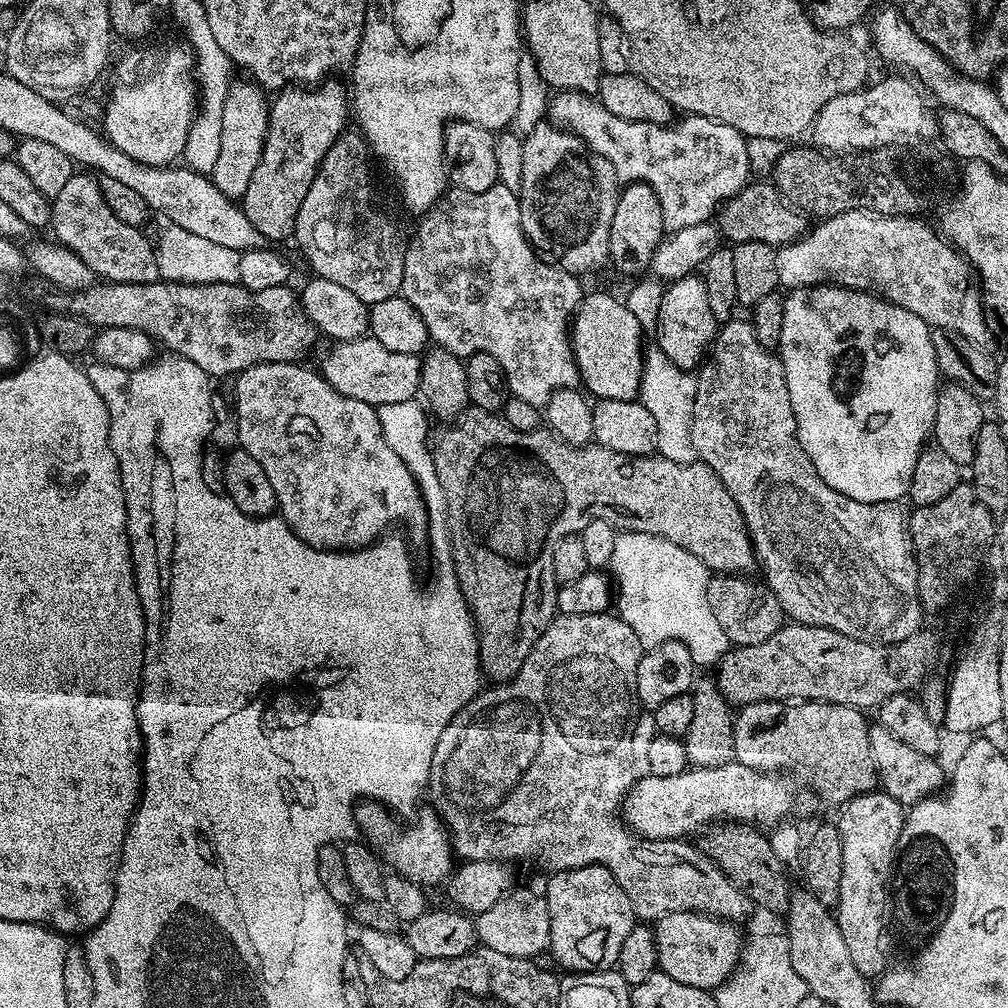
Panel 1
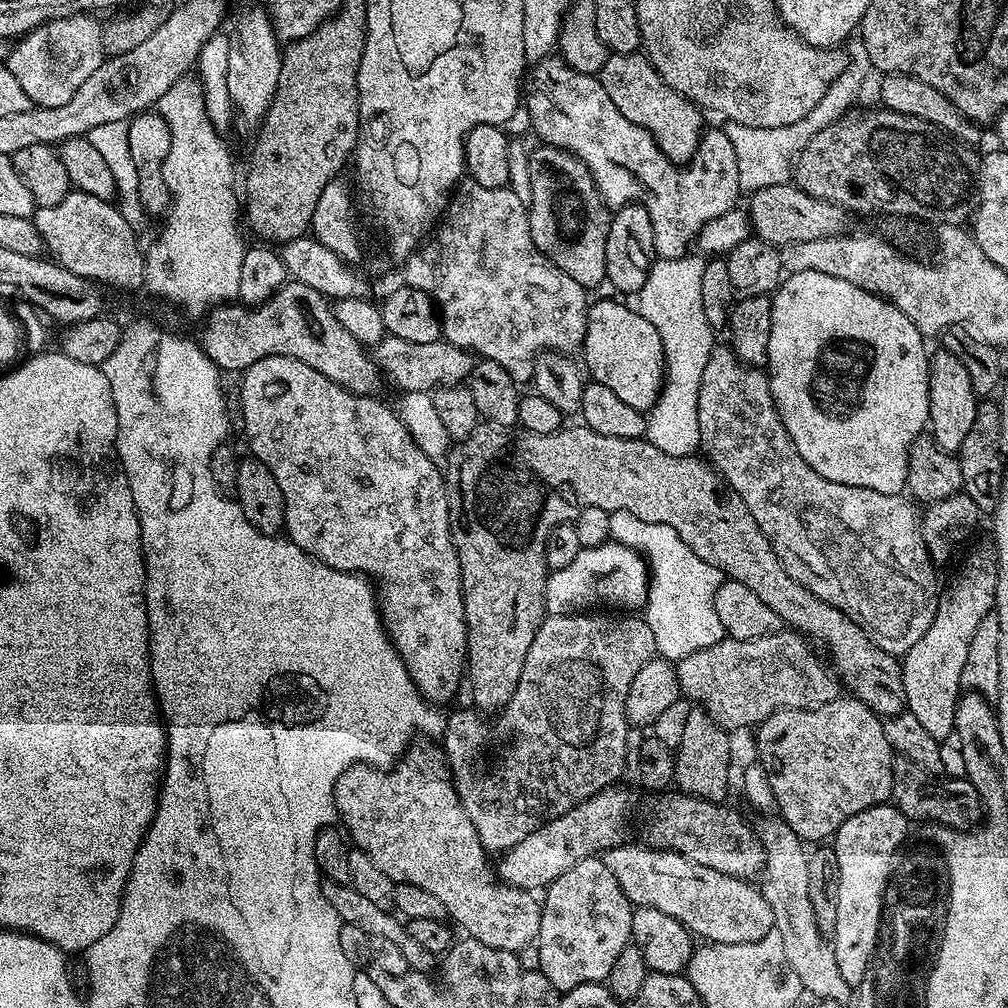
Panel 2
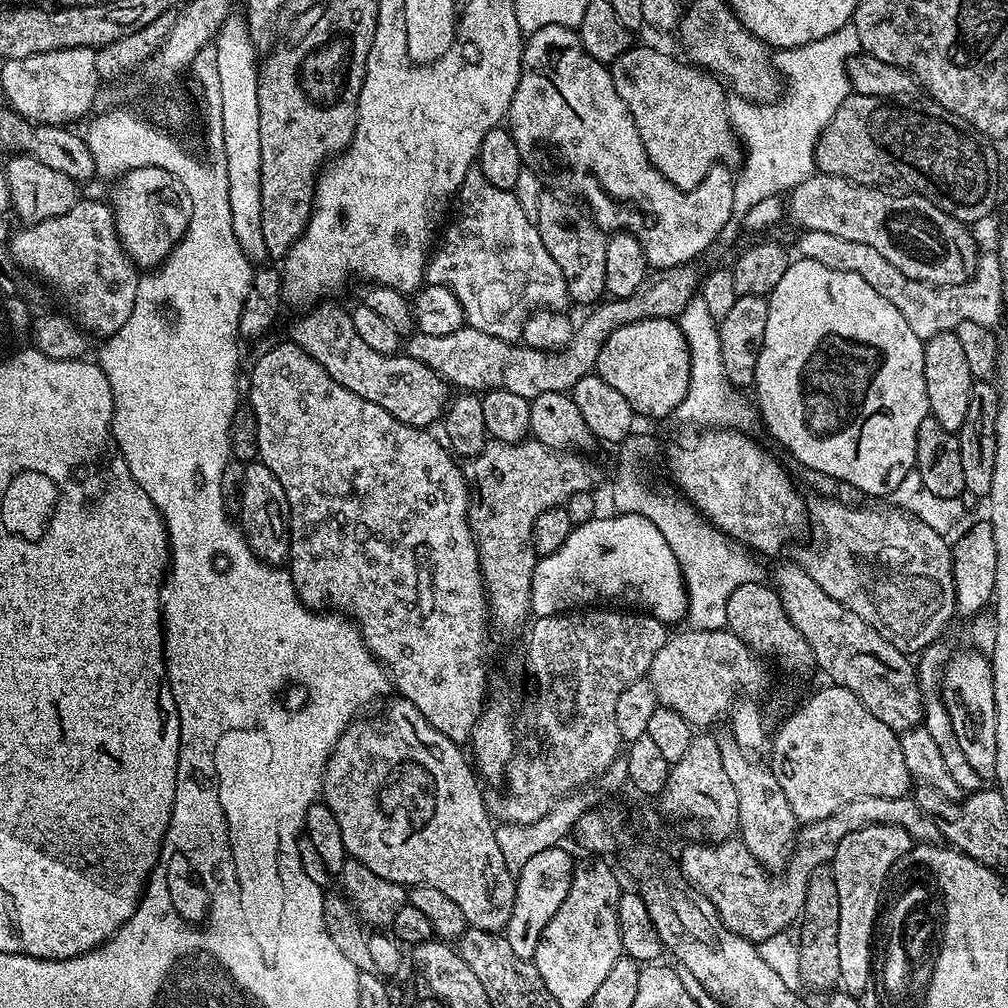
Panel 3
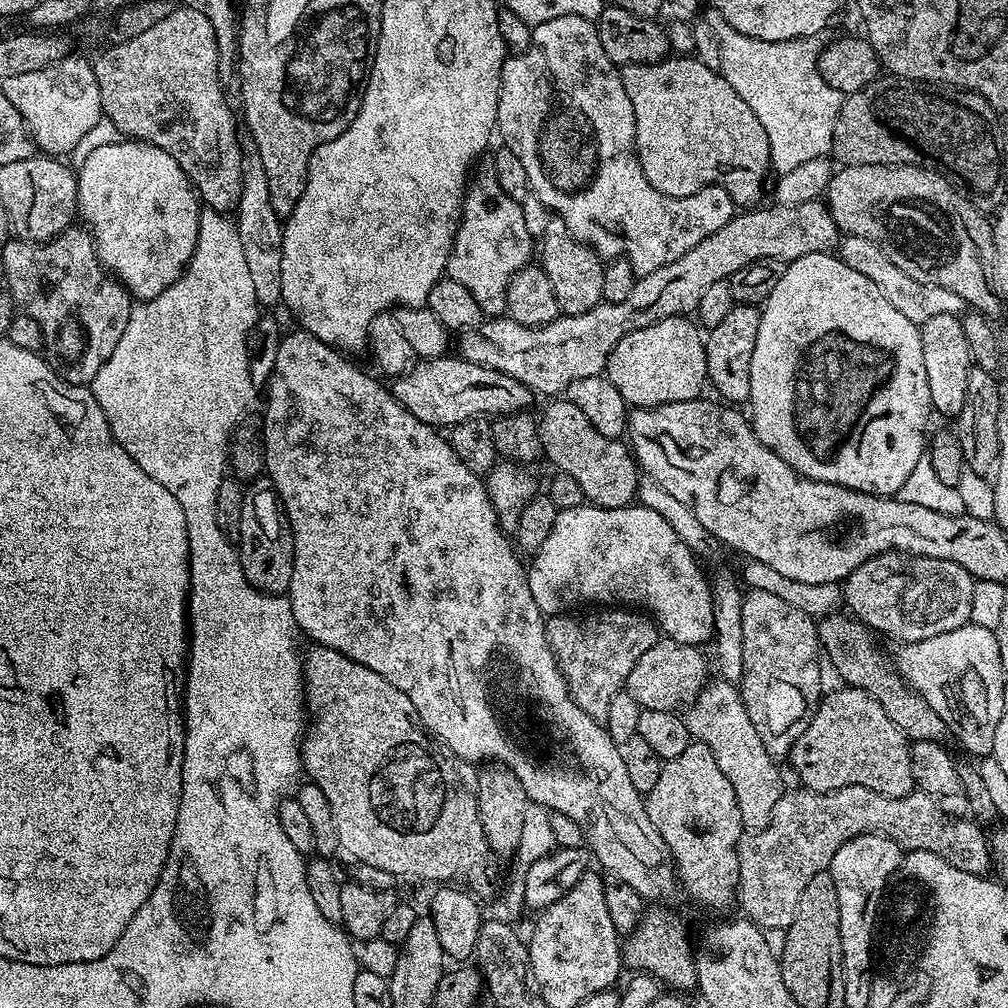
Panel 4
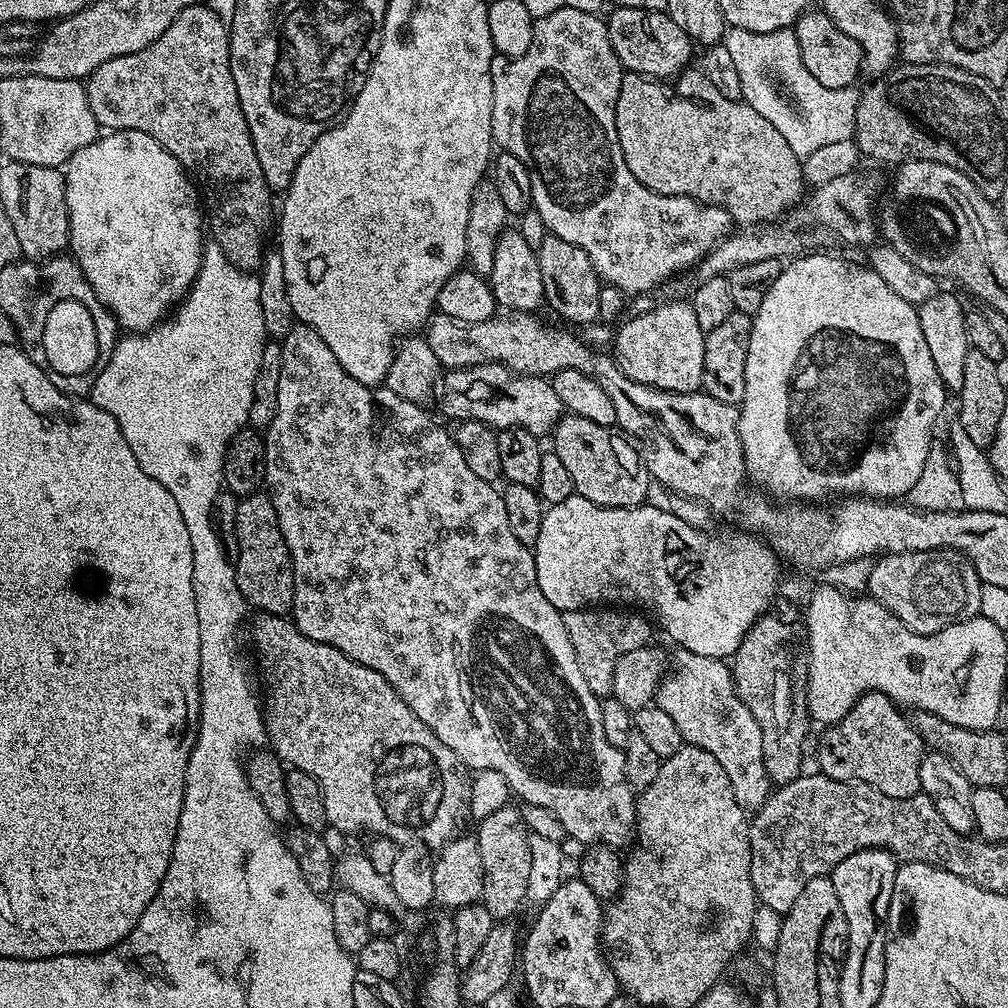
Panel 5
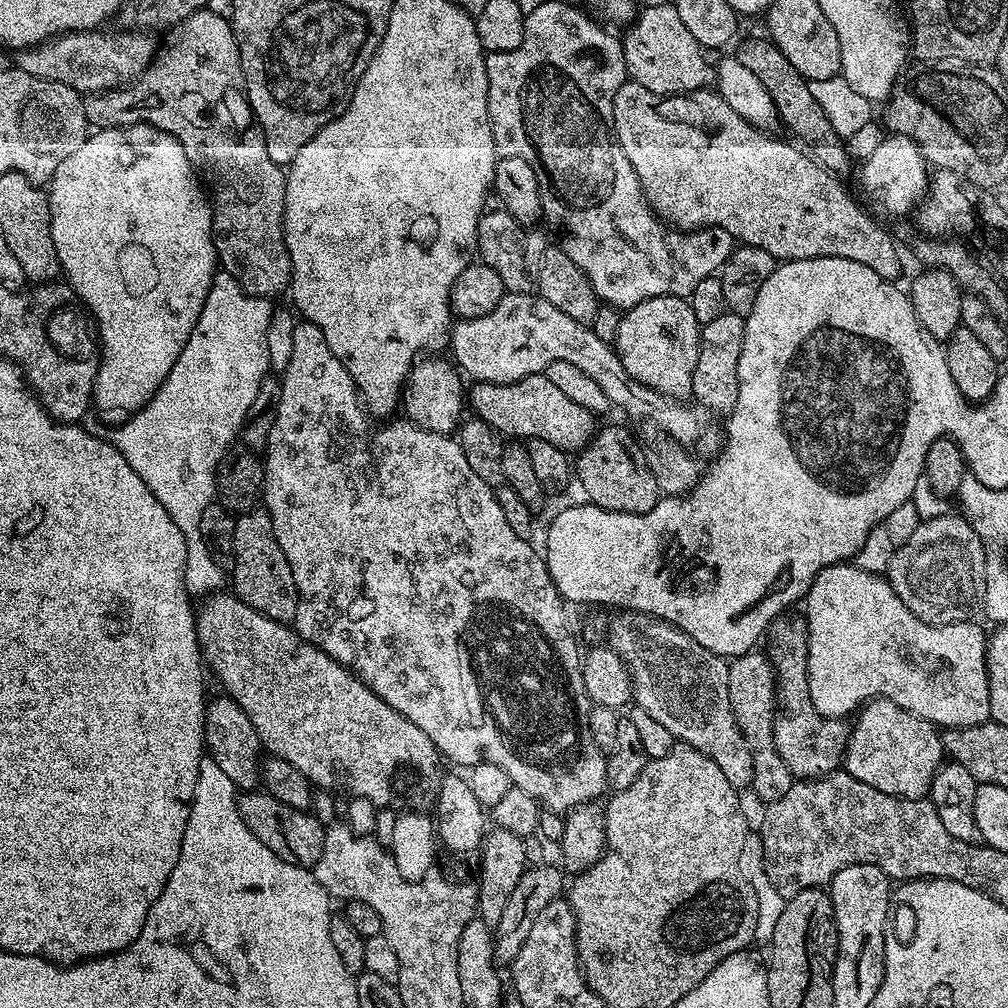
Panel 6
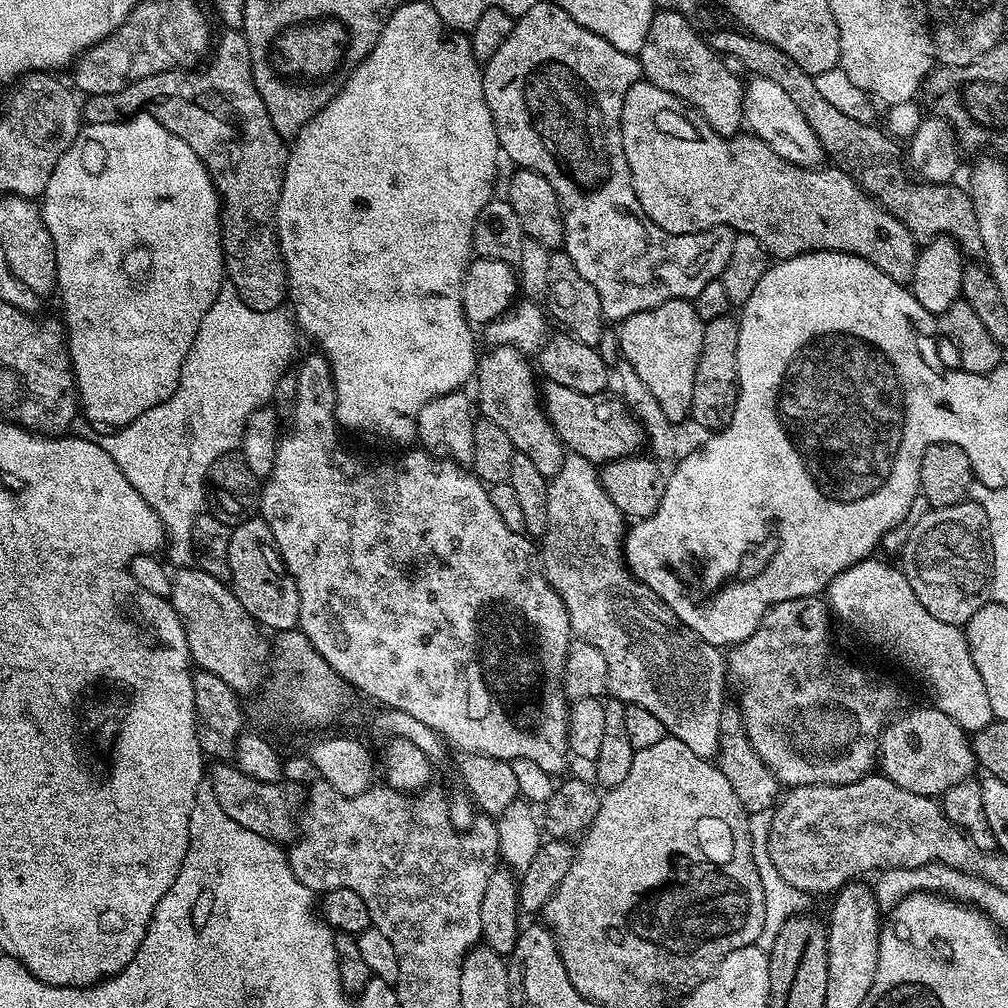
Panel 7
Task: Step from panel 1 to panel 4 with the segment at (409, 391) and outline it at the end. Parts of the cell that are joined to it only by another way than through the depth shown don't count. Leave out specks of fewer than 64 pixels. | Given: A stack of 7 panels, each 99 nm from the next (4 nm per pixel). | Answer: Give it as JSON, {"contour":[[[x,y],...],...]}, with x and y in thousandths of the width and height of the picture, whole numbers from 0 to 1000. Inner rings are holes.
{"contour":[[[808,197],[794,200],[792,203],[776,203],[767,201],[766,206],[750,204],[745,208],[738,208],[735,212],[727,213],[716,228],[704,232],[704,236],[696,236],[688,248],[681,248],[677,256],[669,256],[669,260],[661,260],[661,264],[653,264],[645,272],[634,275],[625,288],[625,293],[618,300],[593,301],[581,312],[569,312],[568,313],[554,313],[551,317],[536,324],[524,324],[505,316],[503,313],[491,315],[477,316],[471,325],[457,328],[456,346],[454,352],[457,357],[465,357],[471,361],[479,361],[482,365],[489,365],[495,369],[501,369],[506,375],[518,379],[525,389],[535,391],[540,395],[548,395],[559,390],[565,383],[565,379],[573,379],[573,375],[585,375],[594,373],[600,368],[603,360],[603,352],[629,327],[637,327],[637,323],[645,323],[649,319],[657,319],[657,315],[666,313],[686,314],[690,309],[692,300],[696,300],[696,291],[708,280],[713,278],[725,278],[727,272],[736,268],[736,264],[744,264],[744,260],[753,258],[776,258],[785,260],[796,256],[805,250],[820,250],[828,247],[831,242],[831,227],[827,216],[821,211],[820,201]]]}

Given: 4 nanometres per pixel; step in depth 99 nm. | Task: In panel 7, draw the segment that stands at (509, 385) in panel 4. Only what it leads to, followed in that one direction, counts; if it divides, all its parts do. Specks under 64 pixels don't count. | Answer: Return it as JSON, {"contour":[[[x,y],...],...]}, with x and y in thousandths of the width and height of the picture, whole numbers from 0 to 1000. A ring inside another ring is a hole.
{"contour":[[[546,377],[538,385],[538,408],[561,445],[581,454],[586,460],[598,462],[604,456],[630,452],[640,443],[639,426],[611,392],[599,389],[573,391],[573,387],[562,387],[562,383],[554,383],[554,379]]]}

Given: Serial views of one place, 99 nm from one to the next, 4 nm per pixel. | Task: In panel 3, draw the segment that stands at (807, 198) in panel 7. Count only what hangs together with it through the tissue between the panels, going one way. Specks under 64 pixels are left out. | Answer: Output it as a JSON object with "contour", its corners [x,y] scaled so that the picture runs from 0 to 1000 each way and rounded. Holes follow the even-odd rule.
{"contour":[[[628,46],[607,61],[605,70],[609,89],[613,89],[613,97],[617,97],[625,109],[629,125],[633,125],[633,137],[637,137],[645,161],[665,182],[684,190],[700,177],[708,163],[726,161],[722,159],[729,155],[731,158],[732,136],[724,118],[724,103],[722,107],[722,99],[718,96],[719,84],[697,67],[676,60],[670,60],[665,53],[654,52],[651,48]]]}

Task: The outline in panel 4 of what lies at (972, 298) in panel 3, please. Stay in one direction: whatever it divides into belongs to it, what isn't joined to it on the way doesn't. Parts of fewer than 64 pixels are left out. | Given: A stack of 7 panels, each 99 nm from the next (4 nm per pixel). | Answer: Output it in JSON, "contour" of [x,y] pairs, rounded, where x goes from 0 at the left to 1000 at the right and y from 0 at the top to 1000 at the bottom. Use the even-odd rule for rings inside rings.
{"contour":[[[834,233],[831,238],[831,253],[835,260],[839,260],[839,264],[843,264],[843,268],[859,272],[859,276],[863,276],[863,280],[867,280],[867,284],[875,288],[883,304],[887,304],[887,308],[891,308],[894,312],[899,312],[899,315],[903,315],[903,319],[907,319],[910,323],[917,321],[919,315],[927,315],[927,312],[952,313],[957,309],[956,298],[950,296],[946,288],[935,284],[923,284],[903,276],[903,272],[891,268],[891,264],[887,264],[887,260],[883,260],[883,256],[879,256],[879,252],[875,252],[875,248],[871,248],[871,244],[867,244],[867,240],[863,240],[860,236]]]}

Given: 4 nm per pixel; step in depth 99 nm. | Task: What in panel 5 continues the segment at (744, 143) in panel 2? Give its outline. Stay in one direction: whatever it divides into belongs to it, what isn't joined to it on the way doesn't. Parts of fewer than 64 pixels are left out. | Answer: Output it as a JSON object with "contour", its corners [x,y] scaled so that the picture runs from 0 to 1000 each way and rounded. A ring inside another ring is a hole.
{"contour":[[[722,26],[718,29],[716,43],[724,50],[725,61],[731,66],[738,102],[752,109],[752,113],[756,113],[756,117],[760,117],[760,121],[780,137],[780,145],[784,145],[790,155],[799,157],[825,141],[846,138],[853,91],[848,86],[815,85],[815,81],[800,69],[794,43],[786,28],[749,32]],[[762,74],[771,75],[782,86],[791,108],[770,92],[770,83]]]}

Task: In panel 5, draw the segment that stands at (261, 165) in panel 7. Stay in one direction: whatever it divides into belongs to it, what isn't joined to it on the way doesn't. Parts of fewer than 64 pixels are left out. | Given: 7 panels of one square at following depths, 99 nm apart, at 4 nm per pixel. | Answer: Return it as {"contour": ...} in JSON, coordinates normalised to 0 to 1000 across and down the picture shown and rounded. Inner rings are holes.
{"contour":[[[205,3],[188,6],[177,13],[161,36],[143,50],[101,62],[87,74],[83,88],[89,109],[93,109],[93,117],[100,128],[144,131],[179,159],[184,171],[188,173],[200,191],[209,237],[232,264],[254,268],[264,249],[262,233],[272,222],[272,191],[260,173],[260,165],[256,165],[248,125],[244,125],[244,117],[236,101],[236,89],[232,85],[232,73],[228,73],[227,35],[227,25],[222,24]]]}

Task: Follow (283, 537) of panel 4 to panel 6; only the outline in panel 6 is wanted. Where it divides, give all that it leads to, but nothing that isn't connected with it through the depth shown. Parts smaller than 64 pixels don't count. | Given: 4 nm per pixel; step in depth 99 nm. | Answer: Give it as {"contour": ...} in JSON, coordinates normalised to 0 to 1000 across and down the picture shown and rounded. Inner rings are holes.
{"contour":[[[255,502],[234,512],[228,583],[244,601],[256,605],[256,609],[264,609],[264,613],[277,619],[289,620],[293,616],[296,589],[292,569],[280,542],[276,542],[276,534],[272,534],[272,518],[261,503]]]}

